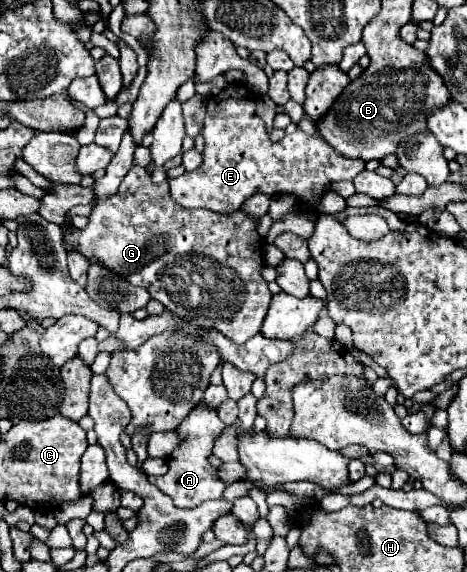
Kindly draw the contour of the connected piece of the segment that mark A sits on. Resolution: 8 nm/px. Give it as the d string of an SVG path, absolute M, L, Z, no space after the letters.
M196 407L180 423L178 429L182 429L184 441L168 457L168 467L170 467L168 473L162 477L150 477L150 483L154 483L162 493L172 497L176 507L192 509L192 507L200 505L202 501L222 499L224 483L218 479L218 471L210 465L208 457L212 455L212 445L224 427L226 425L220 421L216 411L208 409L208 407Z

